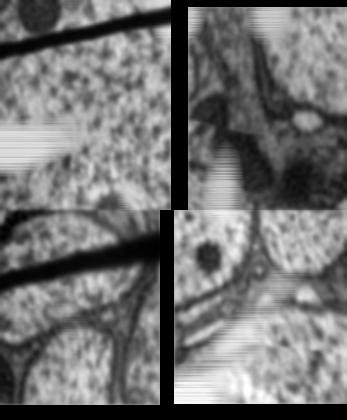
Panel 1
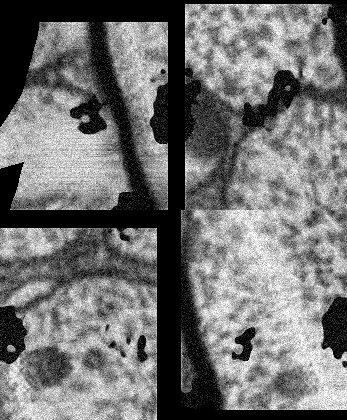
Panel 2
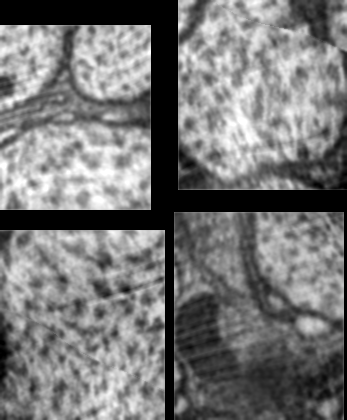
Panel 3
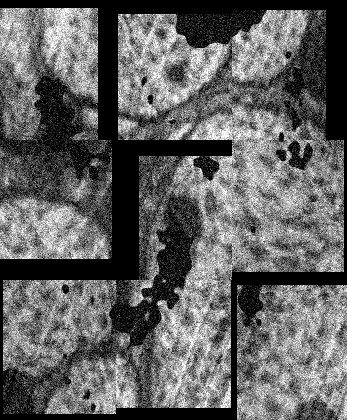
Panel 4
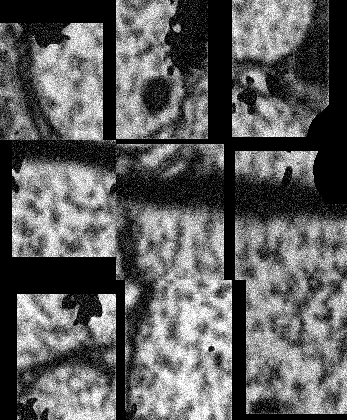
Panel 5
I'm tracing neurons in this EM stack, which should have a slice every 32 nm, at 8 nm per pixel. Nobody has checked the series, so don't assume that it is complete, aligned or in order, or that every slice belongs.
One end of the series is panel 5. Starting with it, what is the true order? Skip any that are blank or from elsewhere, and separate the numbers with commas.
5, 1, 3, 4, 2

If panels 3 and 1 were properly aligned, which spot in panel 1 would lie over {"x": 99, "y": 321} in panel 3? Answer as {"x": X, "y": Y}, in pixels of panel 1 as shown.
{"x": 125, "y": 67}

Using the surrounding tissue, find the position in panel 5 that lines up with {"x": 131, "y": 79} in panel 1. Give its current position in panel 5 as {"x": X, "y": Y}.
{"x": 269, "y": 245}

